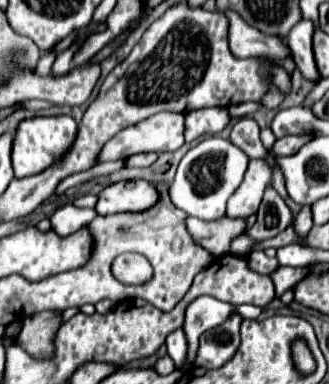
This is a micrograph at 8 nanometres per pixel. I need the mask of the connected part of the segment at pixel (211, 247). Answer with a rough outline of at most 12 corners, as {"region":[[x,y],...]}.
{"region":[[186,218],[196,244],[220,258],[230,252],[232,236],[244,220],[202,222]]}

